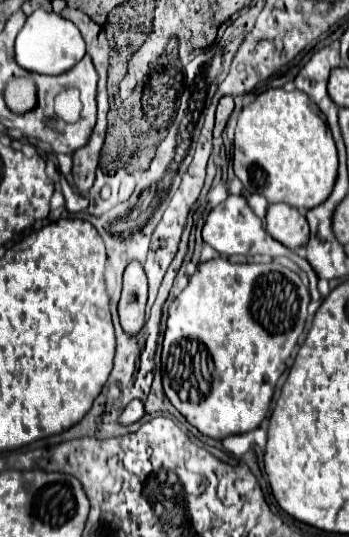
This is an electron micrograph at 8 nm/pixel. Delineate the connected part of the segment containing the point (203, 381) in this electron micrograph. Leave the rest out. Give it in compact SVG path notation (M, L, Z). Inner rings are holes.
M224 257L198 263L186 289L168 309L162 343L162 385L170 403L202 435L224 439L256 429L268 413L274 387L304 331L310 293L298 273L278 263L230 263Z

